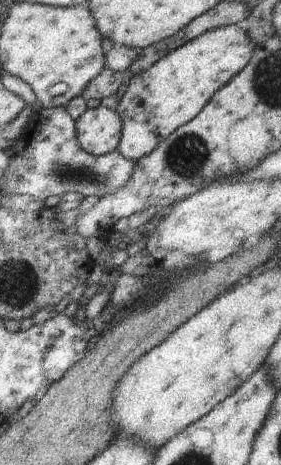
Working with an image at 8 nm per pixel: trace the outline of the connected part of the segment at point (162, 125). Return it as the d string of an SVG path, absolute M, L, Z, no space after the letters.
M230 25L191 40L146 72L133 75L116 108L125 124L119 146L122 156L141 160L154 152L170 134L192 122L213 96L250 64L256 50L256 42L243 26Z

